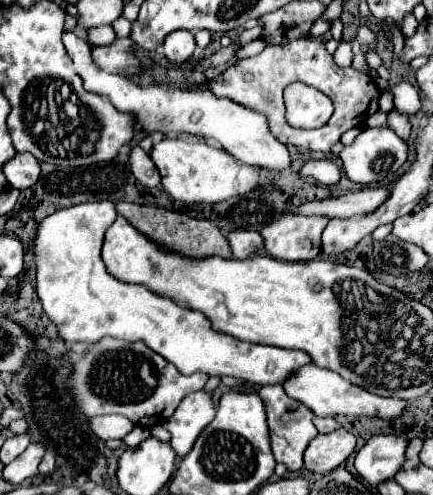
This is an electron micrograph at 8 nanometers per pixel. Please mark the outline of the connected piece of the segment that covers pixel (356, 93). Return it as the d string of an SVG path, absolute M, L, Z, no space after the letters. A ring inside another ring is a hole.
M312 37L306 39L294 39L284 45L268 45L260 55L242 59L236 65L228 67L220 77L216 77L210 83L210 89L216 97L232 99L234 103L254 109L262 115L266 115L272 135L278 135L278 139L284 145L296 145L320 153L330 153L332 145L338 143L340 135L352 127L360 127L362 121L366 121L370 107L374 105L374 99L380 97L380 89L376 87L374 79L358 71L354 67L338 67L334 63L334 57L326 51L322 41L316 41ZM294 81L304 81L316 89L320 89L324 95L328 95L334 103L334 113L330 121L320 129L292 129L284 119L284 105L282 105L282 91L286 85Z

